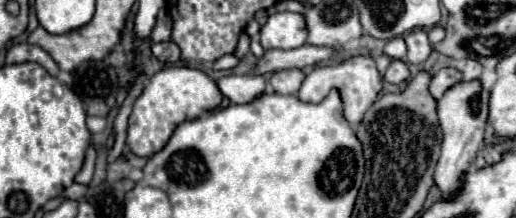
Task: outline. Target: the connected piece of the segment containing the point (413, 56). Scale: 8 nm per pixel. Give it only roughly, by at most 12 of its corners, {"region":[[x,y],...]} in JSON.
{"region":[[423,29],[407,33],[407,61],[423,63],[431,43]]}

